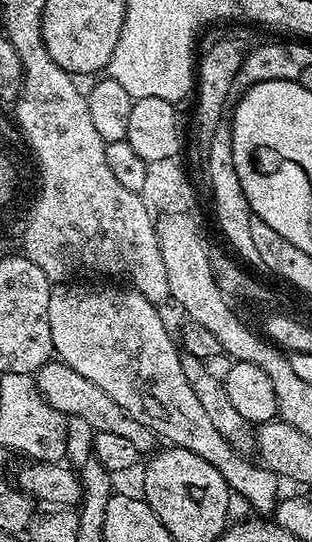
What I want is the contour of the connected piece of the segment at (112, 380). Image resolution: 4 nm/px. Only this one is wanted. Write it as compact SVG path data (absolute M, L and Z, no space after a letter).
M64 284L54 287L50 291L48 302L48 321L51 325L51 338L54 353L62 363L65 363L76 373L82 374L88 381L94 382L101 390L106 391L112 399L123 407L123 410L138 419L140 423L152 429L156 437L165 438L165 442L199 454L205 462L215 466L224 481L227 482L230 491L238 494L256 511L259 516L269 516L276 511L280 497L280 477L260 463L253 463L242 452L237 452L229 442L212 425L200 405L199 398L188 385L184 377L182 366L182 353L165 328L165 324L159 314L158 305L137 291L121 286L109 286L113 288L87 288L80 284Z

